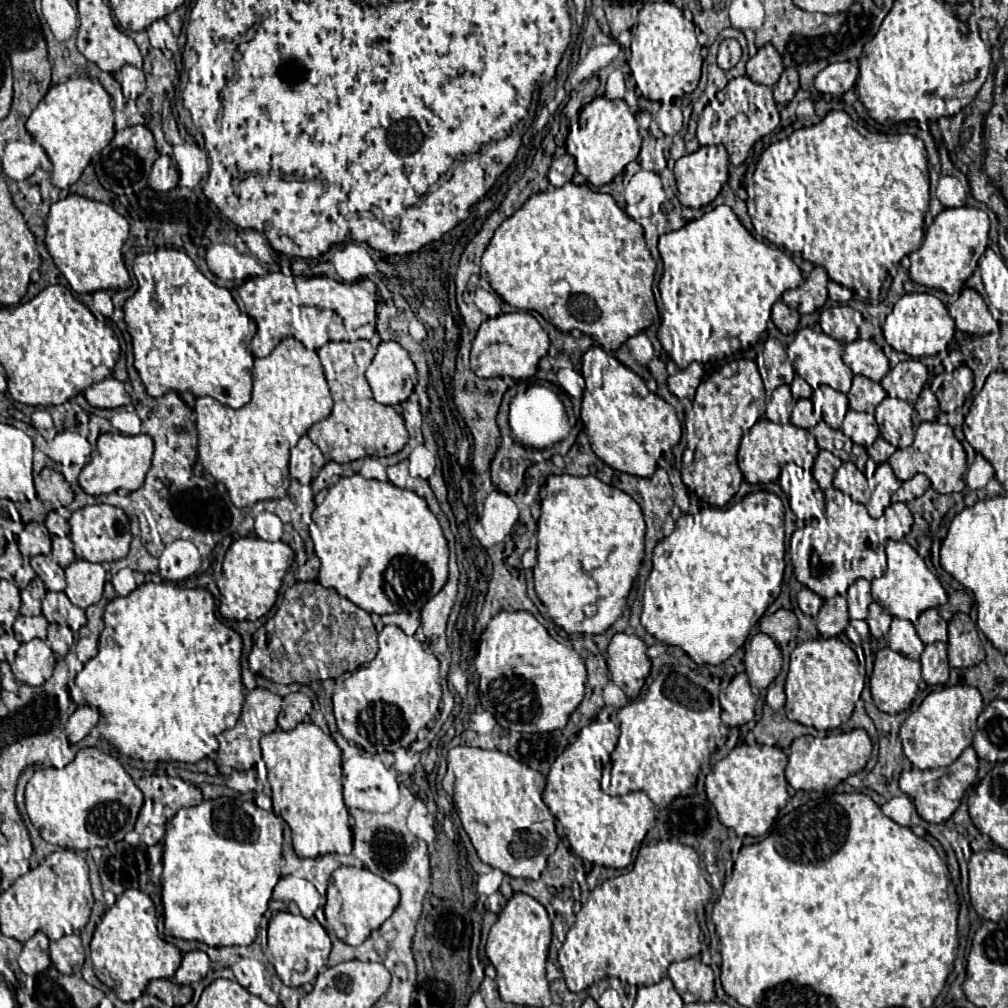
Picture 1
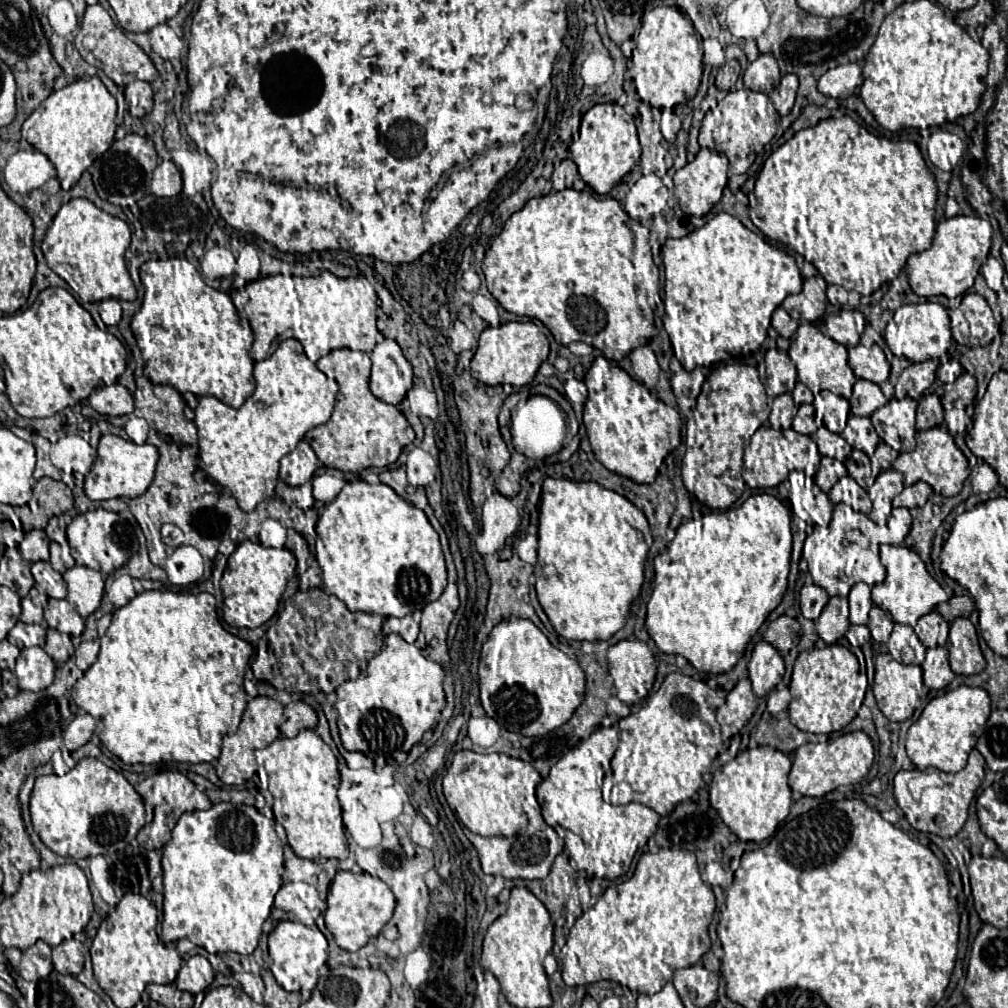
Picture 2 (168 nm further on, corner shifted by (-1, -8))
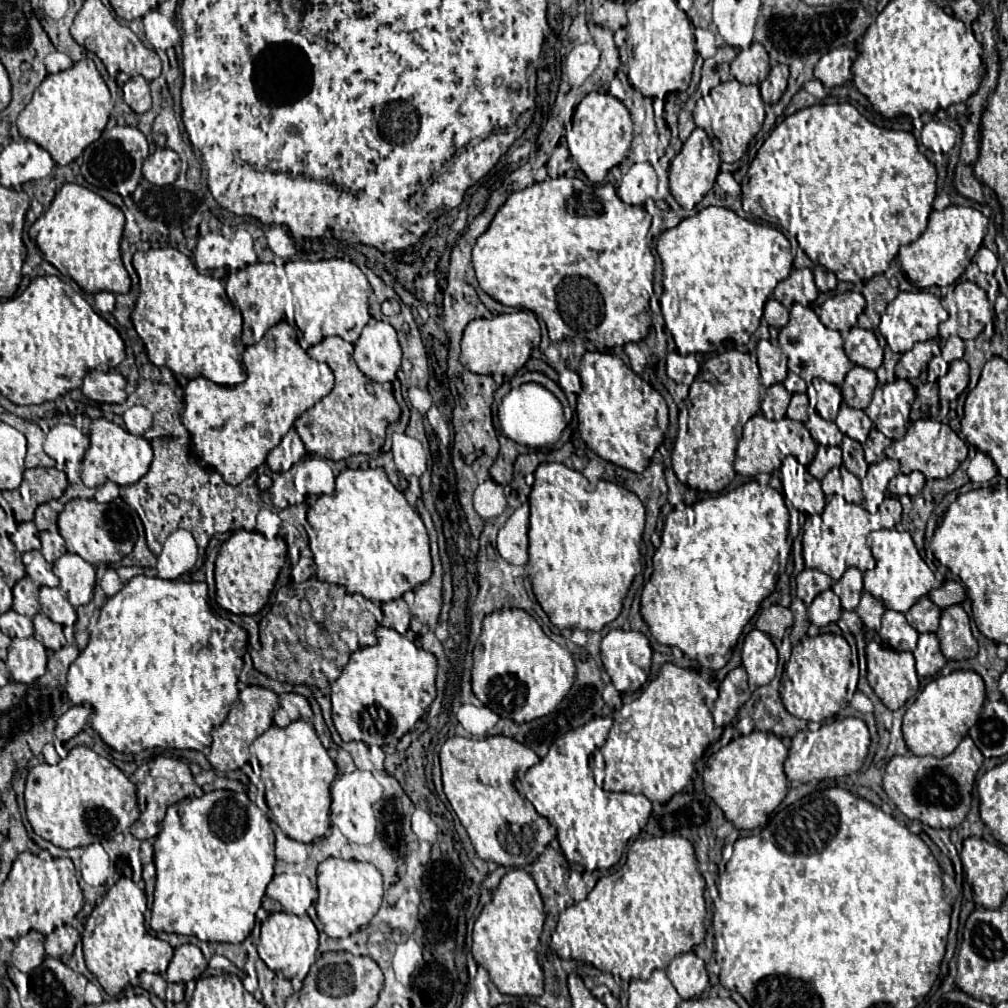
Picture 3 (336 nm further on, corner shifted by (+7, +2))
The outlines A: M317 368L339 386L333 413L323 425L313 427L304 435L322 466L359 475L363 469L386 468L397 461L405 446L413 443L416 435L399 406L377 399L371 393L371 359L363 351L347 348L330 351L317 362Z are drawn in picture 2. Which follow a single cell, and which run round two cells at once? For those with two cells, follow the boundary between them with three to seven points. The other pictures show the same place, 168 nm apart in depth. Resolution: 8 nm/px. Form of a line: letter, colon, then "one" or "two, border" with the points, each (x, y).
A: one

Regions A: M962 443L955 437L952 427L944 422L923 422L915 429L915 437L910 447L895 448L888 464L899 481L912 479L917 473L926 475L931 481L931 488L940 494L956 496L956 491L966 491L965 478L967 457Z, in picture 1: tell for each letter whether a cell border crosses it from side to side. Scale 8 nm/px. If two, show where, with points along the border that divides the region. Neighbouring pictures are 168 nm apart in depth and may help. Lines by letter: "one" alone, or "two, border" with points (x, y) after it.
A: one

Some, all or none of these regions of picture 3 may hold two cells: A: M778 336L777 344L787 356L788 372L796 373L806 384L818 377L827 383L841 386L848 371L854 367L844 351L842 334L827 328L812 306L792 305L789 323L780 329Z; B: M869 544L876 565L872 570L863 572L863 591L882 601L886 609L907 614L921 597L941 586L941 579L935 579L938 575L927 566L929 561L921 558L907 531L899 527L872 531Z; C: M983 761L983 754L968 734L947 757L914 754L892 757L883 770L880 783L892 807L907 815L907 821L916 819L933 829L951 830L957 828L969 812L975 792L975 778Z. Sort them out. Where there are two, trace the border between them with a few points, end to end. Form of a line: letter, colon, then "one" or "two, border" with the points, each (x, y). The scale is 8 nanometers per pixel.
A: one
B: one
C: one

